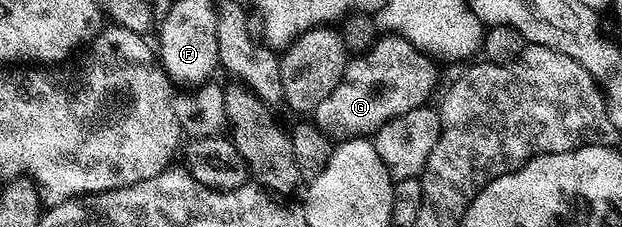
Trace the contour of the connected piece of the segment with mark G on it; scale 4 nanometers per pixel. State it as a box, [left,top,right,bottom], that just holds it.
[313,35,439,142]

